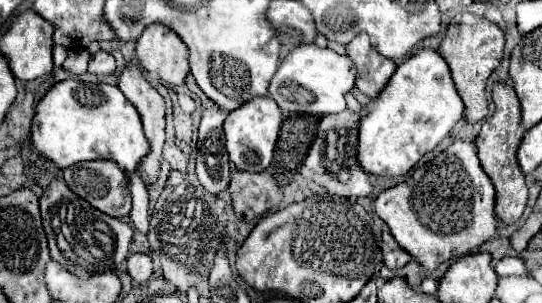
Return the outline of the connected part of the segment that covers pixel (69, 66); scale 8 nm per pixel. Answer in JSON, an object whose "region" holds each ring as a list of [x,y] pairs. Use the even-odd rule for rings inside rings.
{"region":[[[71,50],[67,60],[63,62],[63,70],[71,72],[71,74],[85,74],[89,58],[91,58],[91,54],[87,50]]]}

